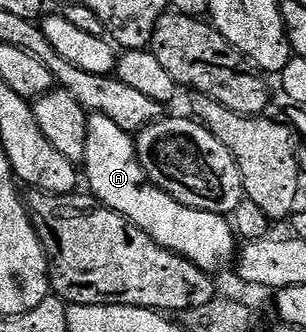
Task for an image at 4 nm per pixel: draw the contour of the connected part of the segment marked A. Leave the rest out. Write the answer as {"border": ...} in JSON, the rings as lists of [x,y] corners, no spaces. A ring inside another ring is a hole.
{"border":[[[93,113],[88,116],[81,169],[85,174],[85,185],[88,185],[86,188],[90,196],[129,219],[161,247],[189,259],[212,275],[218,274],[218,269],[223,269],[230,261],[232,264],[236,260],[237,234],[232,222],[221,213],[185,207],[177,203],[177,199],[152,185],[139,162],[135,137],[117,127],[117,123],[113,123],[113,119],[106,115]]]}

